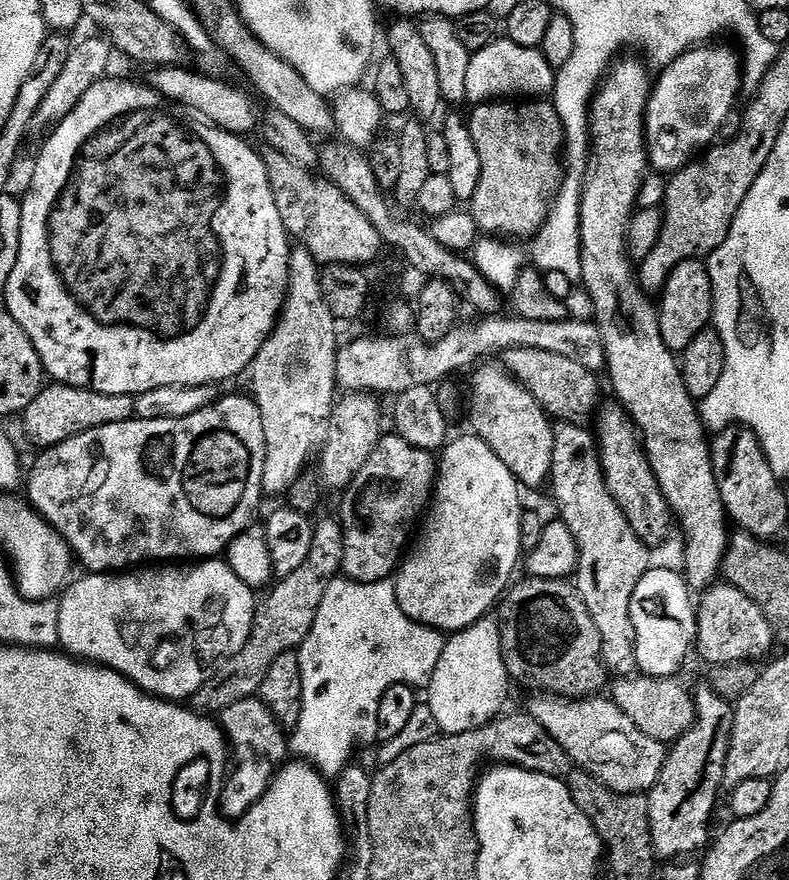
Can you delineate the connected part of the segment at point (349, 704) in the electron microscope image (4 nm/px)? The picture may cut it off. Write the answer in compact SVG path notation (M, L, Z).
M337 578L330 582L326 594L322 598L322 606L318 606L318 614L314 618L314 626L310 634L298 649L298 659L300 661L300 720L295 724L294 731L290 736L290 752L293 757L313 765L317 772L325 778L339 777L344 771L348 760L356 752L359 744L372 744L376 740L376 735L381 735L379 704L388 690L396 684L408 684L411 686L427 685L431 681L434 670L444 653L445 637L434 628L428 628L425 624L414 622L404 613L402 606L398 602L396 585L391 579L379 580L373 584L359 584L357 580L347 578Z

